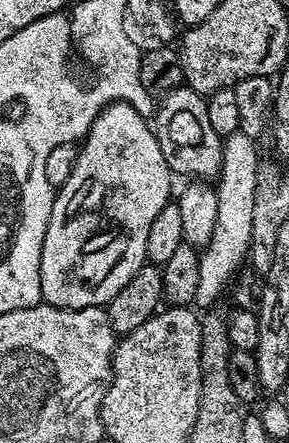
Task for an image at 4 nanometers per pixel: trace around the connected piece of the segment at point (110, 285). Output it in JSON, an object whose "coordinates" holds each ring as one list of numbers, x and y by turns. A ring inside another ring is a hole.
{"coordinates":[[109,103,96,117,94,124,90,126,90,132,85,135,84,142,78,152,78,160,74,162,74,168,68,177,68,181,57,188,52,205,52,217,48,221,48,229,42,246,42,298,51,306,82,309,84,307,108,305,114,300,116,293,120,293,120,289,124,289,124,285,128,285,128,281,132,281,135,273,147,262,146,246,148,245,148,233,152,228,152,221,156,220,160,211,172,199,172,195,170,195,172,163,167,152,166,155,162,152,163,140,161,138,158,140,154,136,153,129,146,122,148,122,147,116,140,114,131,103]]}

